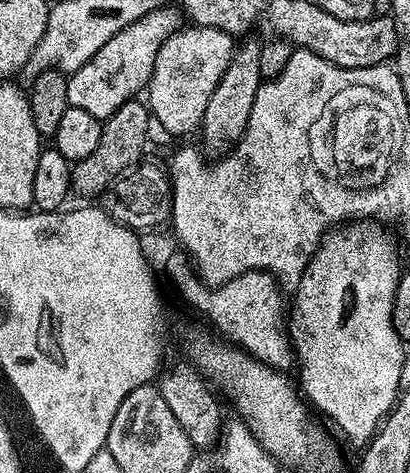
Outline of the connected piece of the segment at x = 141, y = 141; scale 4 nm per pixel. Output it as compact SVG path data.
M133 99L122 103L114 115L103 122L104 130L98 147L86 159L75 162L72 165L72 188L84 197L99 198L104 190L109 189L126 170L131 169L137 161L145 156L144 145L149 144L148 140L148 119L150 110L143 100Z

